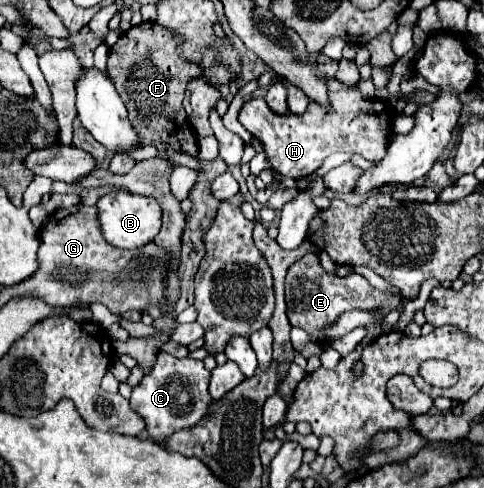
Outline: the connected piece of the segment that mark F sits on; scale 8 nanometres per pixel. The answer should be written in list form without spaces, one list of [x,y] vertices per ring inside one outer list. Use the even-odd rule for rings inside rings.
[[[141,22],[127,30],[109,50],[107,68],[121,100],[127,106],[133,126],[141,132],[141,146],[155,144],[159,150],[157,156],[165,156],[173,166],[171,150],[199,160],[197,138],[191,132],[181,106],[187,84],[197,78],[197,68],[193,68],[193,64],[185,64],[177,56],[177,40],[173,40],[173,34],[165,32],[165,28],[159,28],[155,22]]]

